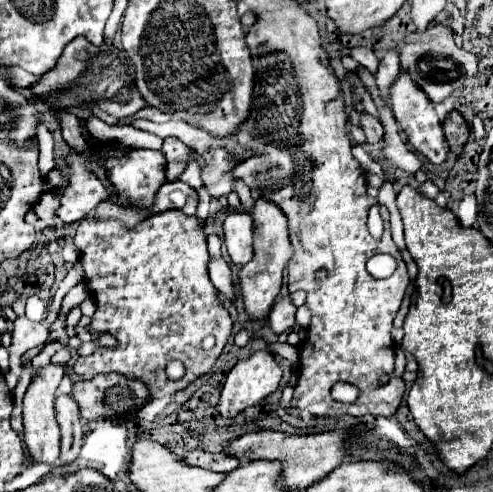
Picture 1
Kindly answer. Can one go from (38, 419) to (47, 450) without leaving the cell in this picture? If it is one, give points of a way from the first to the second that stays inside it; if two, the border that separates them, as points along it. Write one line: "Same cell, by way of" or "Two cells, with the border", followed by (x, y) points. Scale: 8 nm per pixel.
Same cell, by way of (47, 440)

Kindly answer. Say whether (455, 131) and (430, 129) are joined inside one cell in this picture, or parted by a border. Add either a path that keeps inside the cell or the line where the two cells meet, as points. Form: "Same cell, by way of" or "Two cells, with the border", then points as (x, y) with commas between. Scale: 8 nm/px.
Two cells, with the border (443, 125), (443, 129), (445, 132), (445, 141), (447, 143), (447, 147), (449, 147), (450, 152)

